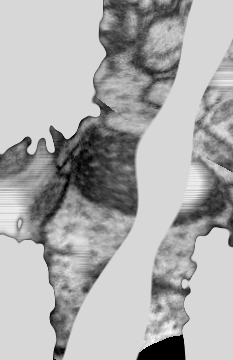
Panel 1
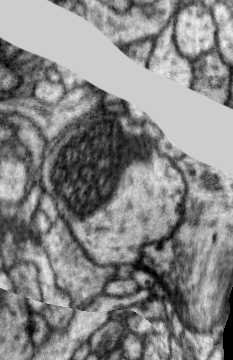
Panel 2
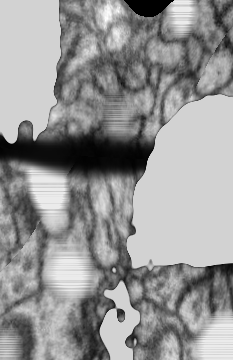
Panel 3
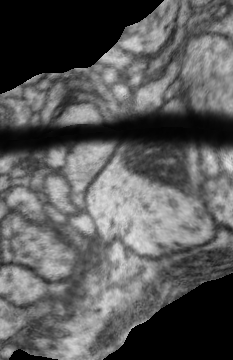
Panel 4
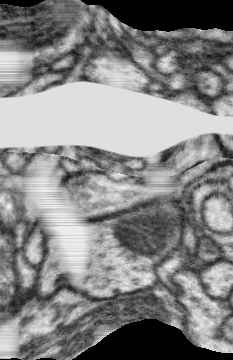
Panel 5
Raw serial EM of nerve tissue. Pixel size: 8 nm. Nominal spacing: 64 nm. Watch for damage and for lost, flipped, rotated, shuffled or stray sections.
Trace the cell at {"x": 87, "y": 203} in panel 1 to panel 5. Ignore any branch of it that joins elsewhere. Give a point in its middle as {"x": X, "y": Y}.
{"x": 110, "y": 254}

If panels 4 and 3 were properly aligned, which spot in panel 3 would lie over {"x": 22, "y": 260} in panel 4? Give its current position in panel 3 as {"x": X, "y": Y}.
{"x": 182, "y": 291}

